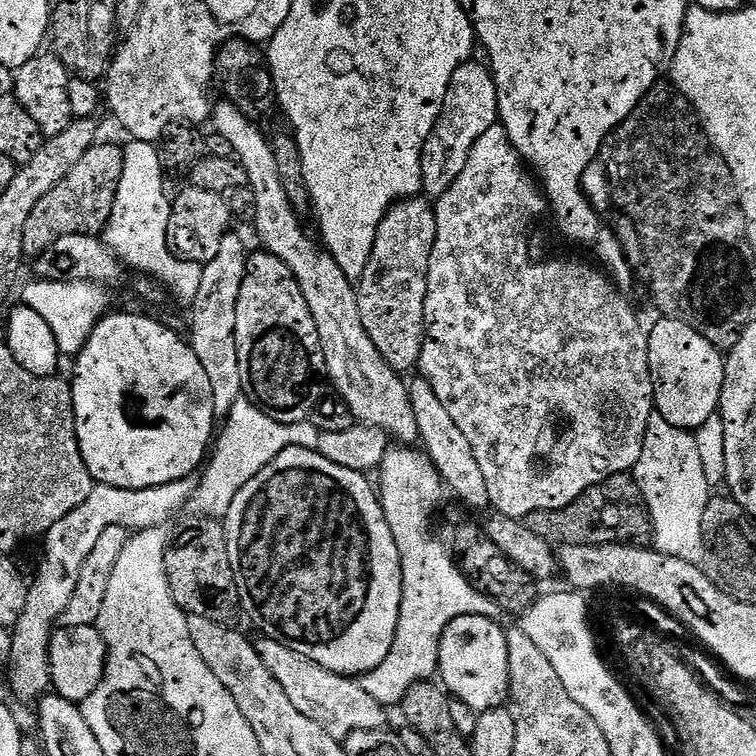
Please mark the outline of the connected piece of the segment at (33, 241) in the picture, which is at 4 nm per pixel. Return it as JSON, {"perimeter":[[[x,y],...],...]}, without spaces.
{"perimeter":[[[97,143],[79,162],[30,210],[20,237],[24,247],[23,255],[35,258],[46,251],[58,238],[70,234],[100,236],[111,216],[115,200],[116,183],[123,168],[123,147]]]}

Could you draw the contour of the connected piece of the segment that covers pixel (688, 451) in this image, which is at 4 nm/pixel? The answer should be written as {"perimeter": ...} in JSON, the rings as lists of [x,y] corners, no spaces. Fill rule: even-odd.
{"perimeter":[[[663,422],[649,423],[648,432],[644,436],[642,454],[634,469],[634,479],[644,497],[644,506],[648,509],[648,519],[652,522],[654,533],[654,548],[674,558],[695,561],[705,551],[704,526],[706,513],[710,503],[710,487],[706,474],[703,472],[702,457],[699,454],[695,435],[683,428]]]}

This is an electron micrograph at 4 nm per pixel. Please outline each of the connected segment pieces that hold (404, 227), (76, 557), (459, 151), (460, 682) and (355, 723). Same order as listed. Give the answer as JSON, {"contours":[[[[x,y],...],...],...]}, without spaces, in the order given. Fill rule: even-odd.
{"contours":[[[[405,198],[396,201],[382,218],[376,231],[370,262],[359,278],[356,302],[362,326],[381,358],[395,372],[407,374],[420,362],[420,351],[424,345],[424,303],[428,293],[428,255],[436,237],[436,213],[427,199]]],[[[176,480],[146,490],[126,490],[96,484],[82,503],[44,533],[44,550],[36,576],[29,583],[22,613],[10,632],[8,684],[18,699],[37,701],[51,685],[49,642],[54,625],[69,608],[80,581],[82,566],[94,550],[100,534],[110,527],[120,527],[127,532],[161,527],[191,499],[192,488],[188,485],[186,480]]],[[[478,60],[464,63],[451,75],[447,84],[441,114],[422,148],[421,189],[427,197],[439,198],[453,184],[465,168],[468,152],[474,142],[499,121],[495,82],[491,71],[481,64]]],[[[459,616],[440,636],[439,679],[457,701],[476,714],[501,707],[508,695],[508,640],[496,622],[491,616]]],[[[262,640],[260,644],[258,642],[256,649],[290,704],[304,717],[320,725],[335,740],[342,742],[350,733],[364,730],[381,731],[387,725],[387,709],[364,690],[360,690],[355,679],[336,675],[327,668],[312,664],[308,658],[296,655],[288,647],[269,640]]]]}

